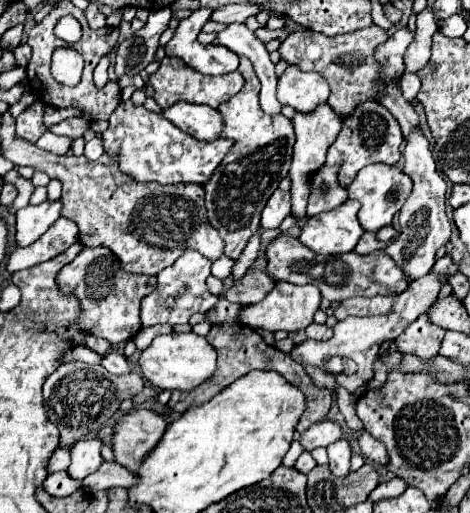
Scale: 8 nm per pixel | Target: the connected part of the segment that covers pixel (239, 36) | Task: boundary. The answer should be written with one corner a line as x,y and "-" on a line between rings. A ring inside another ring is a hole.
230,23
226,29
216,33
216,43
222,43
230,51
248,57
254,63
256,75
262,83
260,105
268,115
280,113
280,101
276,99
276,73
274,63
268,57
266,45
250,31
244,23

